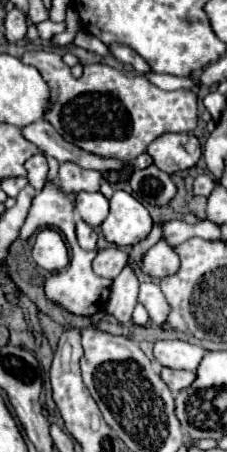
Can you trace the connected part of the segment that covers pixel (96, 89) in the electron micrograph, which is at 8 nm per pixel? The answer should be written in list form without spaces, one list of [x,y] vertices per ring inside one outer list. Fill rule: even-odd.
[[[27,51],[21,61],[37,67],[43,79],[51,85],[53,107],[45,113],[45,119],[65,141],[89,153],[117,157],[131,163],[163,133],[193,131],[197,125],[197,97],[187,89],[163,91],[145,75],[127,77],[125,73],[101,63],[85,65],[83,75],[75,79],[61,55],[47,51]]]

